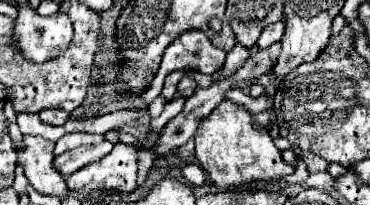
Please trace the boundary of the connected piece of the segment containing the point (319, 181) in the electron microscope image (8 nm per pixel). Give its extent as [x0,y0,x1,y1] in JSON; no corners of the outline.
[301,172,336,189]

